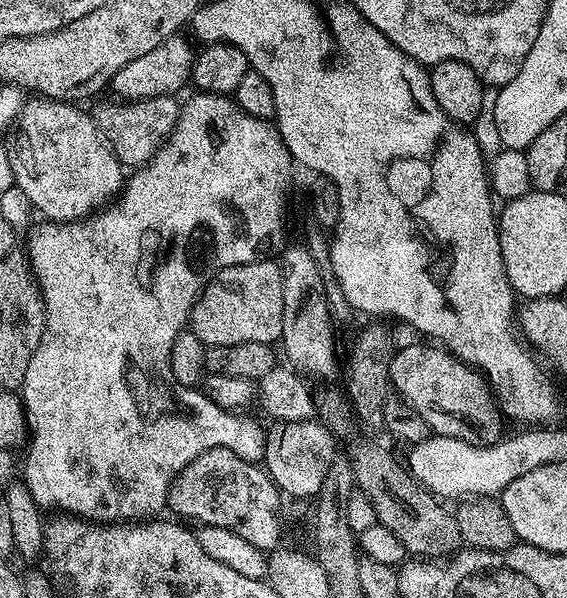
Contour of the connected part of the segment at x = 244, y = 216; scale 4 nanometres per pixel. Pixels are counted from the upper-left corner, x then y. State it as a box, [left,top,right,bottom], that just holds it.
[21,93,293,525]

